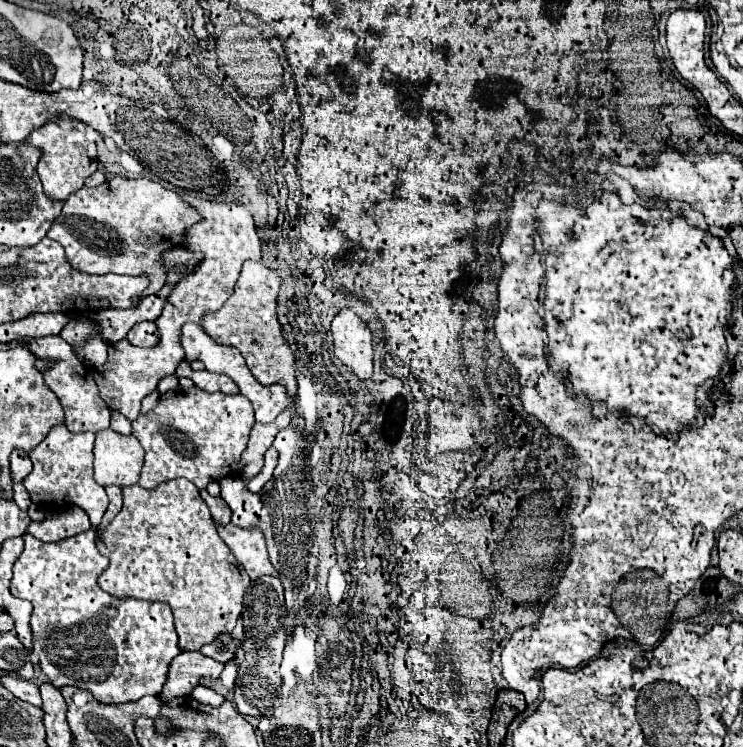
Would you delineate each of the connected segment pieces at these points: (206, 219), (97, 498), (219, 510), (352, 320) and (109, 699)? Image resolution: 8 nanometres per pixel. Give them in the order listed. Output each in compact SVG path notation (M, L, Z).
M180 192L180 198L194 206L198 214L202 214L202 222L196 222L190 230L186 230L186 250L202 252L204 258L194 266L194 272L182 276L170 296L166 298L166 306L156 320L160 342L152 348L139 348L123 339L118 344L108 346L108 360L96 372L96 384L100 388L100 396L108 404L110 410L122 412L128 420L136 420L140 412L140 402L156 390L158 382L166 376L172 376L180 362L184 362L184 350L180 344L180 332L186 322L202 324L206 314L218 312L222 304L232 296L236 286L240 268L246 260L260 262L260 238L256 234L256 226L252 214L236 202L214 202L192 196L190 192Z
M66 426L52 428L50 434L30 452L34 468L32 468L30 476L26 476L26 490L30 492L32 502L34 504L76 504L90 516L90 522L96 528L102 520L102 514L108 508L108 494L92 478L92 450L94 450L94 434L90 434L90 432L72 434L66 430Z
M202 490L202 498L206 500L206 504L210 506L210 512L214 514L214 520L220 526L226 526L230 522L230 508L222 502L222 498L212 498L210 494L206 494L206 490Z
M342 310L332 320L332 338L336 358L350 368L354 376L366 380L372 376L372 334L352 312Z
M88 530L50 544L34 538L32 534L24 534L22 538L24 552L14 564L10 592L12 596L24 598L34 606L30 620L34 644L32 654L38 656L40 668L52 686L76 686L88 690L98 702L104 704L134 702L146 694L158 696L172 658L180 654L170 606L164 602L144 602L134 598L122 600L100 590L96 578L108 566L108 558L104 558L96 548L96 530Z

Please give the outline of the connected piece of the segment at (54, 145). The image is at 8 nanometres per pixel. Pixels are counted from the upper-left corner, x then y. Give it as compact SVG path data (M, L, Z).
M46 122L46 126L40 126L38 130L34 130L34 134L30 134L30 138L26 138L26 142L22 142L22 144L32 144L38 150L42 150L36 170L40 174L40 182L42 182L44 194L48 198L64 200L72 192L80 190L84 186L84 180L90 174L94 174L98 168L96 144L88 142L84 138L84 134L76 128L64 132L64 128L60 128L56 122Z

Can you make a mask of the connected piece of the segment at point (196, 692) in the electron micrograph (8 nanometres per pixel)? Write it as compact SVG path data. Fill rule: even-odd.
M201 685L196 686L192 690L191 696L201 703L209 704L214 707L219 706L225 700L222 695Z

